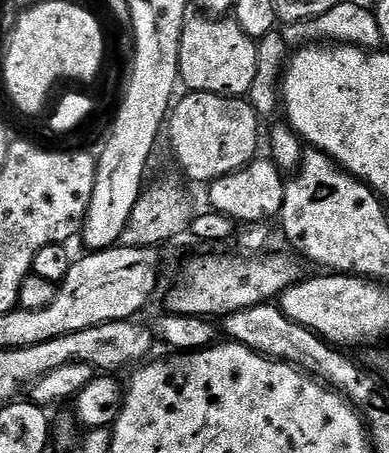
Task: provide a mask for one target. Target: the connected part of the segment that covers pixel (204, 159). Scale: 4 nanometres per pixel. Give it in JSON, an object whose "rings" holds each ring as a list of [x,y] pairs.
{"rings":[[[193,91],[184,96],[170,112],[169,131],[171,127],[175,159],[193,182],[210,185],[229,171],[240,171],[256,158],[261,118],[246,98],[204,91]]]}

